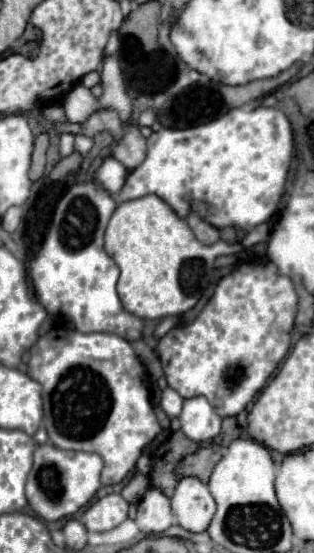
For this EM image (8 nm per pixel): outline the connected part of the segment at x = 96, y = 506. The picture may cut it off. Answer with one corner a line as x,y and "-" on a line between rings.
110,493
92,503
82,515
82,523
88,531
110,531
128,517
128,503
122,495

